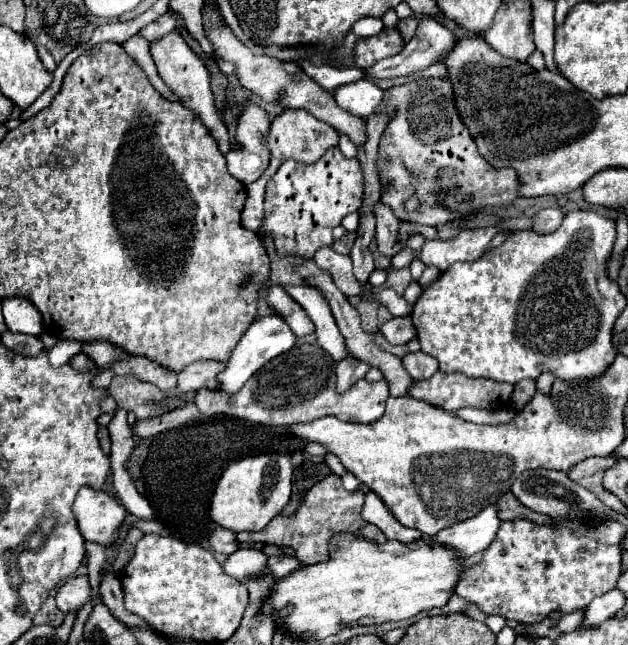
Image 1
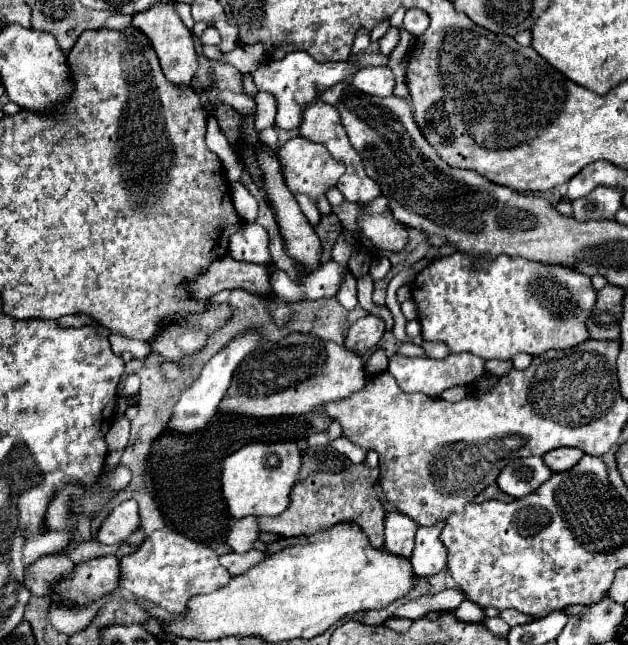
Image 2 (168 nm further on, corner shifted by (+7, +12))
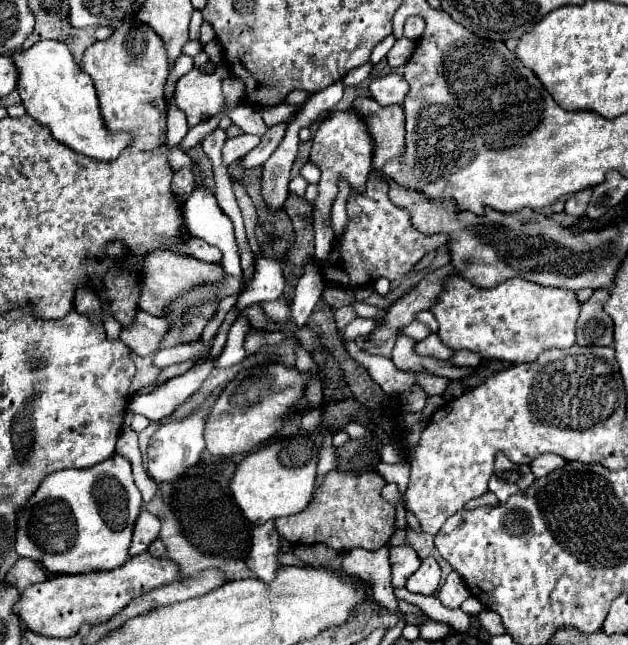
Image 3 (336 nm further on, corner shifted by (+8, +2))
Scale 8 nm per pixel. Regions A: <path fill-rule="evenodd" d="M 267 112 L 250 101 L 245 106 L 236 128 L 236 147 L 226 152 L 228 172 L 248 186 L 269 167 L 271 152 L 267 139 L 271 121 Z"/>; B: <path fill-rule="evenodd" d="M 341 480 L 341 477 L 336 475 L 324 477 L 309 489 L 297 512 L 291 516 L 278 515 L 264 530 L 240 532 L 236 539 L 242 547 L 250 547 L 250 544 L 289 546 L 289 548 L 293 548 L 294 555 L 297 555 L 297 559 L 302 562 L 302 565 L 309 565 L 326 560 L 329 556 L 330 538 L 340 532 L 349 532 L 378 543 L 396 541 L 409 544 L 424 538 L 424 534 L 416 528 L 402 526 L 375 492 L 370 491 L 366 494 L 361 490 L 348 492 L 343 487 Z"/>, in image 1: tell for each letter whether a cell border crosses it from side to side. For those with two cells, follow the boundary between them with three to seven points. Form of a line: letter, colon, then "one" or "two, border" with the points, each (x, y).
A: one
B: two, border (366, 494), (361, 509), (362, 517), (372, 523), (386, 540)

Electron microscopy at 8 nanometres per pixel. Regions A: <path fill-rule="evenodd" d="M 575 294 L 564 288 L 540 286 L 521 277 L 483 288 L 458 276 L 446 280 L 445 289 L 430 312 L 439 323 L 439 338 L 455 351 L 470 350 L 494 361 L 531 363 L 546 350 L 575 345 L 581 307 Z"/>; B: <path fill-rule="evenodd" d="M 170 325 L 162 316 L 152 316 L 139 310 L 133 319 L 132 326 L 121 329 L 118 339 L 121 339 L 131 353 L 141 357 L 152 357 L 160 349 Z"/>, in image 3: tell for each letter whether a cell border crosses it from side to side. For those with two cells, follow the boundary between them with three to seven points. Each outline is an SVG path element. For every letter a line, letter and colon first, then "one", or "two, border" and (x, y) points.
A: one
B: one

